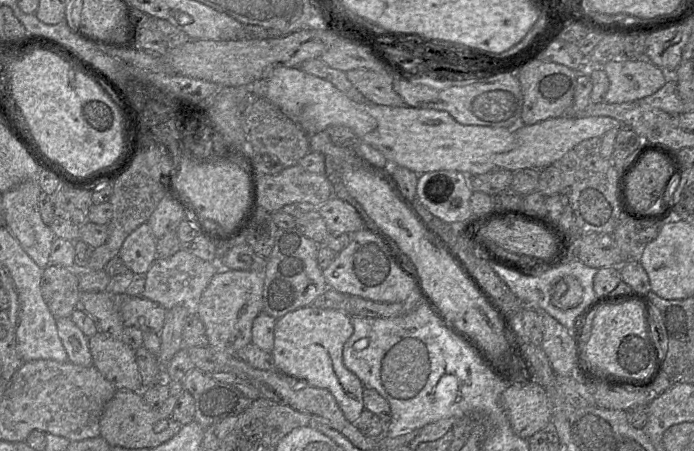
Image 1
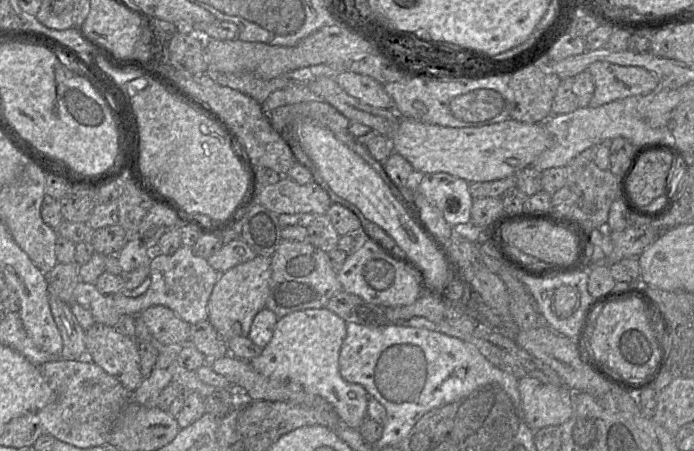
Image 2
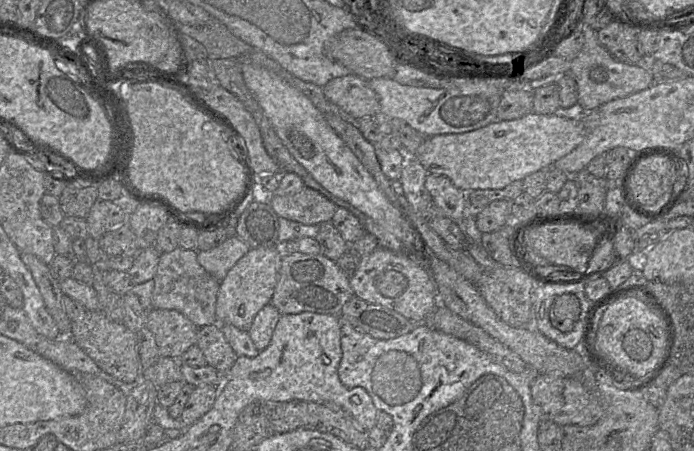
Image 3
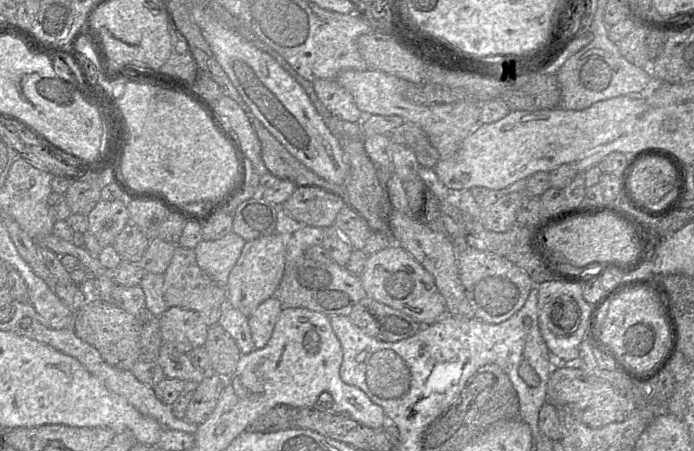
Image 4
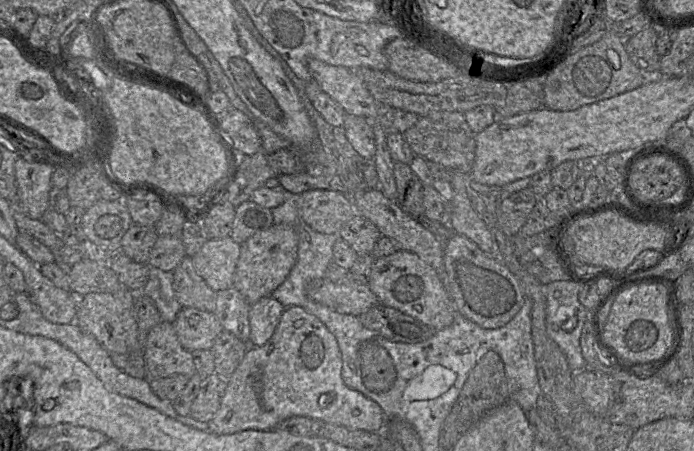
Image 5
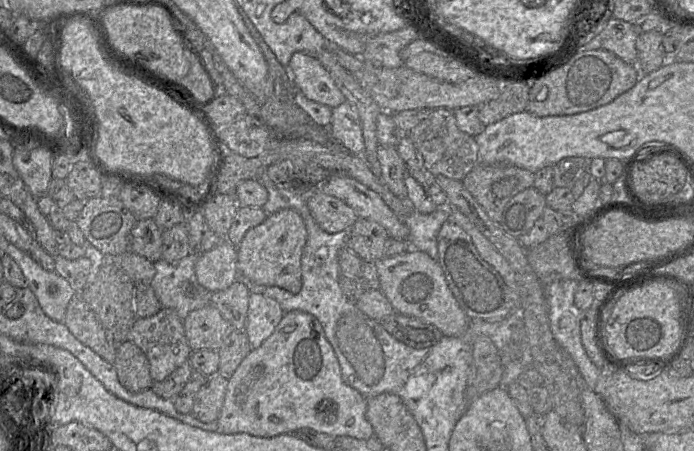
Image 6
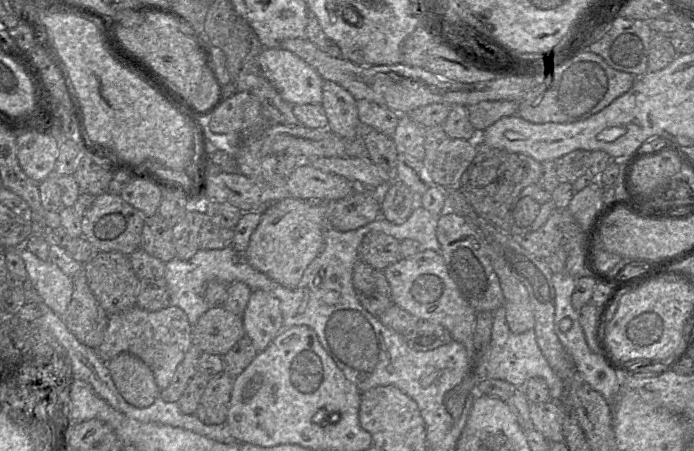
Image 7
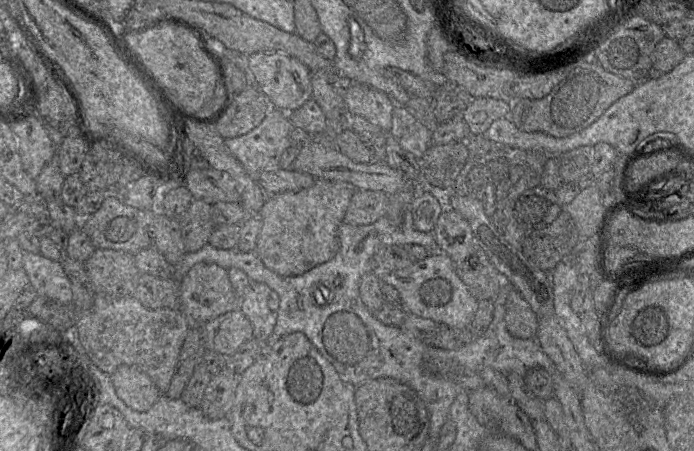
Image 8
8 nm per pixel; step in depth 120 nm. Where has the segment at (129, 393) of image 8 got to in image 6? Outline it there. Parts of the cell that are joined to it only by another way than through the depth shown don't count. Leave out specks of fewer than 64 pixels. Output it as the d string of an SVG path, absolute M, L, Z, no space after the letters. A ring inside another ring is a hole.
M132 342L117 345L113 365L120 384L130 393L152 389L154 381L150 375L150 364L142 350Z

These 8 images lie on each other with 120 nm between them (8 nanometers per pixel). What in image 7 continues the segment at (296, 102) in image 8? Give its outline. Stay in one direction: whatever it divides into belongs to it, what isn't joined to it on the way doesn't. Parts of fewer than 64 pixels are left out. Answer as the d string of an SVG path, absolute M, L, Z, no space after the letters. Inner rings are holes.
M263 48L258 56L258 64L287 103L321 104L323 78L294 53L281 48Z

